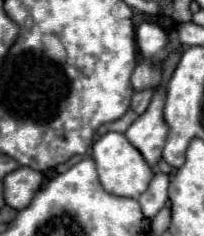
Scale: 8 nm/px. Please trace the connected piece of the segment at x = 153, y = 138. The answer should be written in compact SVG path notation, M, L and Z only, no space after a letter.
M157 88L149 108L125 132L127 140L143 154L149 166L155 166L161 160L165 138L167 138L163 104L165 104L165 94L161 88Z

